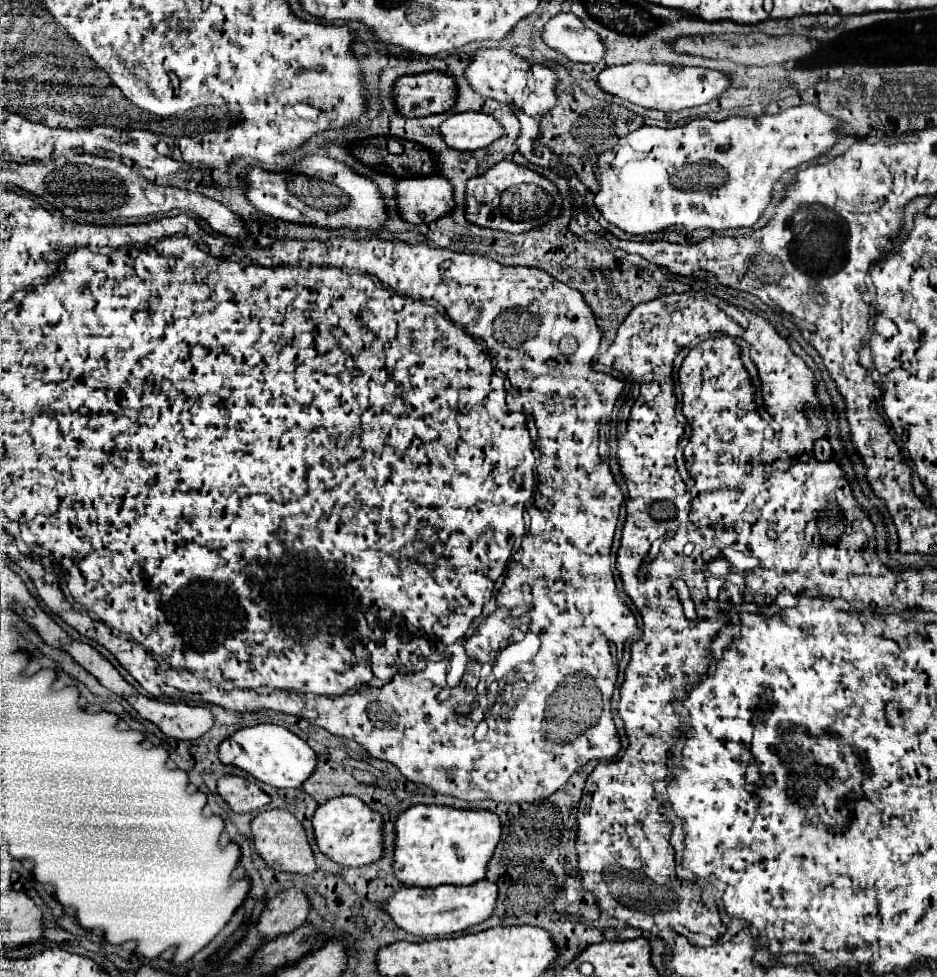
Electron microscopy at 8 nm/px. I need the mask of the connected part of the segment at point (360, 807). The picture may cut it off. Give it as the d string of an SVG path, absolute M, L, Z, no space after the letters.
M340 796L322 802L312 816L312 828L320 852L338 864L356 868L376 862L382 854L382 816L356 796Z

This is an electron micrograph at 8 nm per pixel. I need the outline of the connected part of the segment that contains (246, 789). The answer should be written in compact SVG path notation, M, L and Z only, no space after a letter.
M238 776L220 778L218 794L238 814L258 812L270 802L270 796L266 792L262 792L256 784L248 784L246 780Z

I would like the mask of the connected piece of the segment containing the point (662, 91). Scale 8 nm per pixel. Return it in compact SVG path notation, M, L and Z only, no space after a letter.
M632 62L624 66L608 66L600 72L598 84L602 90L630 100L644 108L676 112L684 108L696 108L702 104L710 104L720 100L720 96L732 86L728 74L710 70L710 68L688 68L688 66L674 66L674 64L646 64L646 62Z

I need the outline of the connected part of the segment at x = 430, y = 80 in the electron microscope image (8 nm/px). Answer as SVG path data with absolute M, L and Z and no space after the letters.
M424 72L404 76L396 82L398 110L406 118L448 112L458 98L456 80L446 72Z

